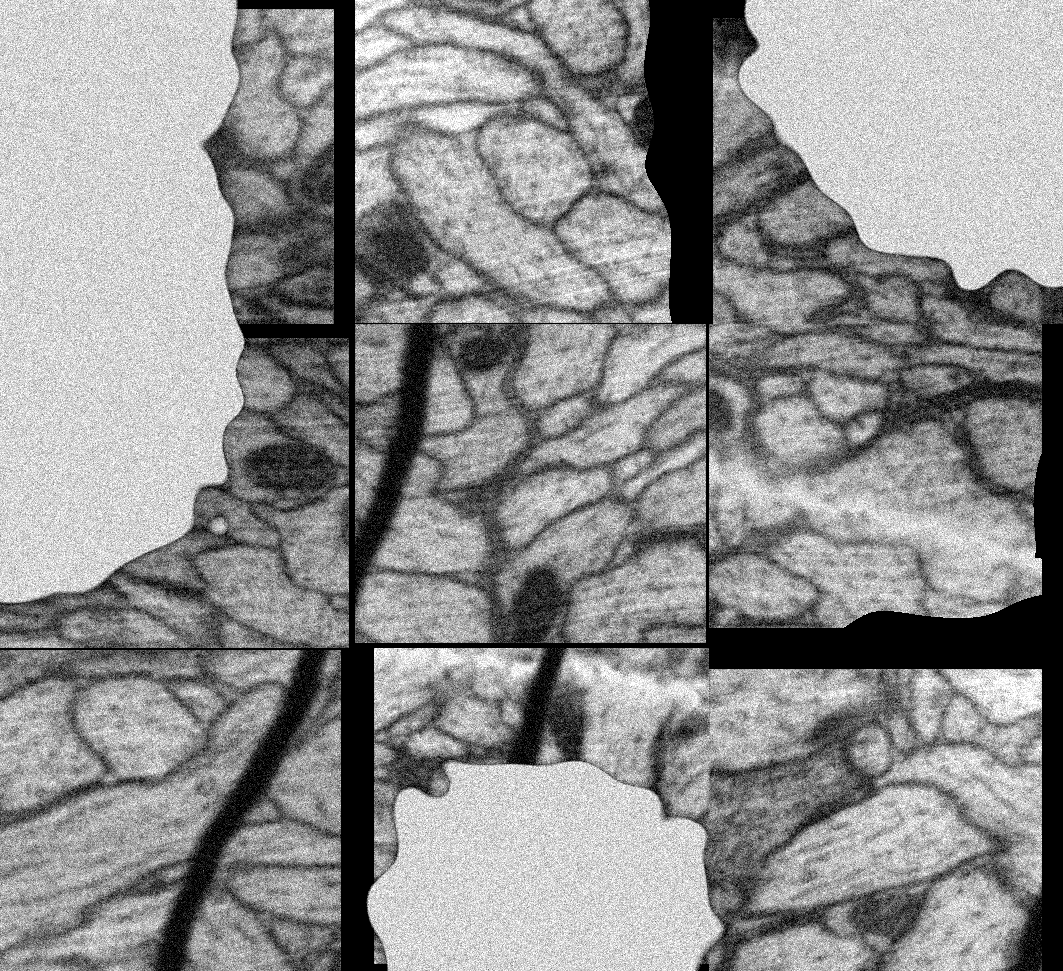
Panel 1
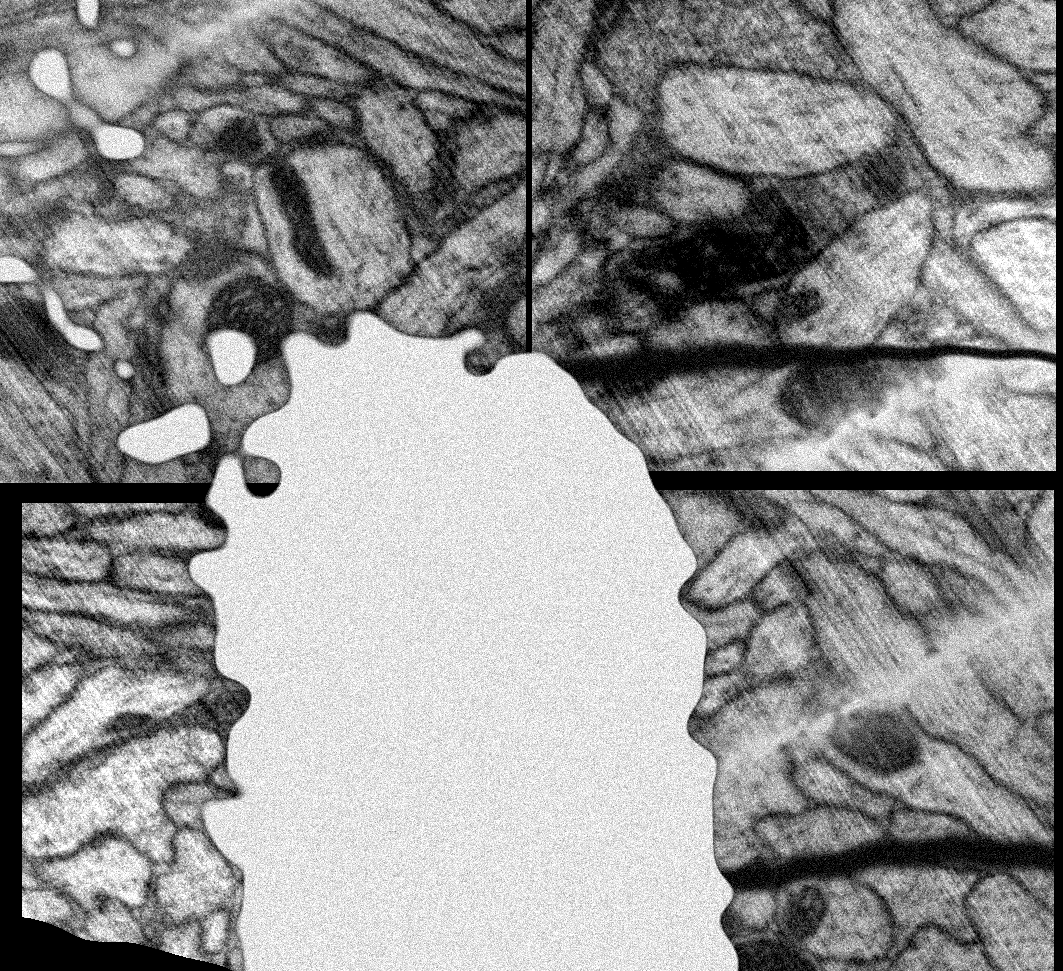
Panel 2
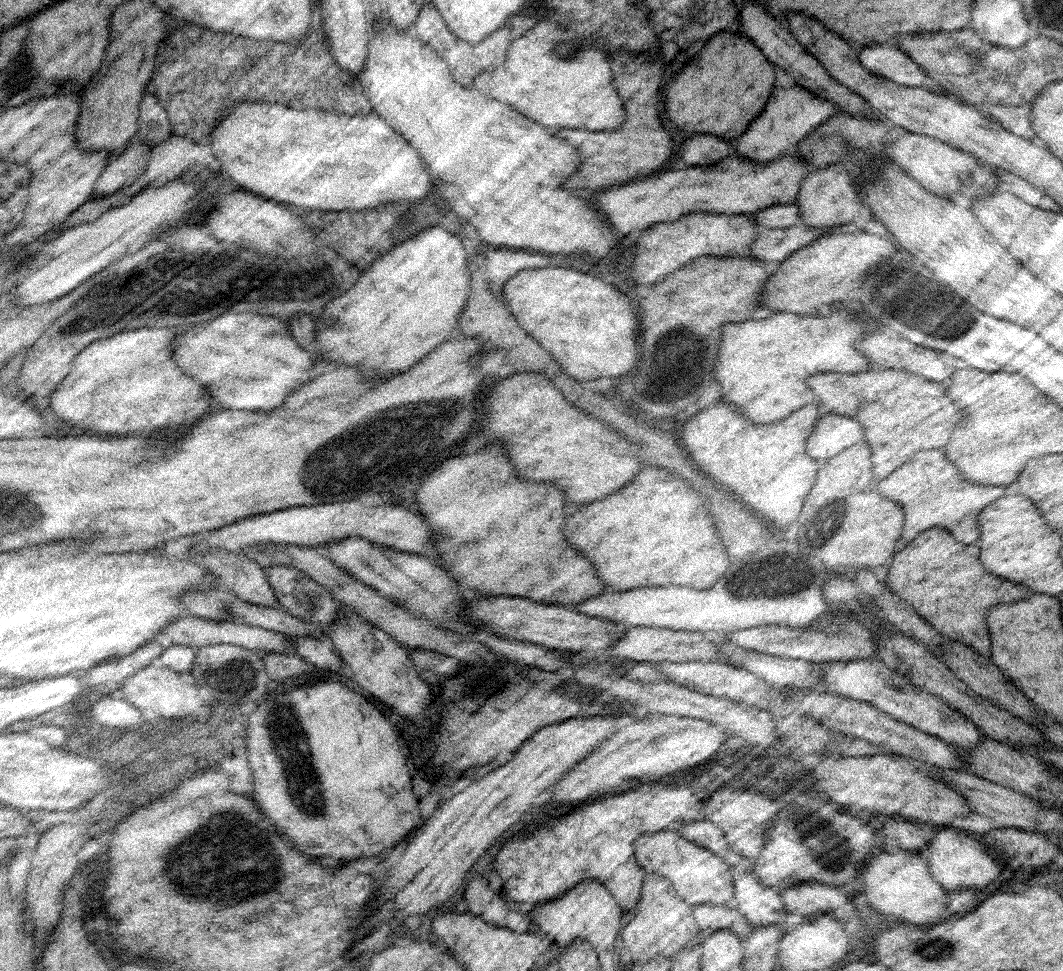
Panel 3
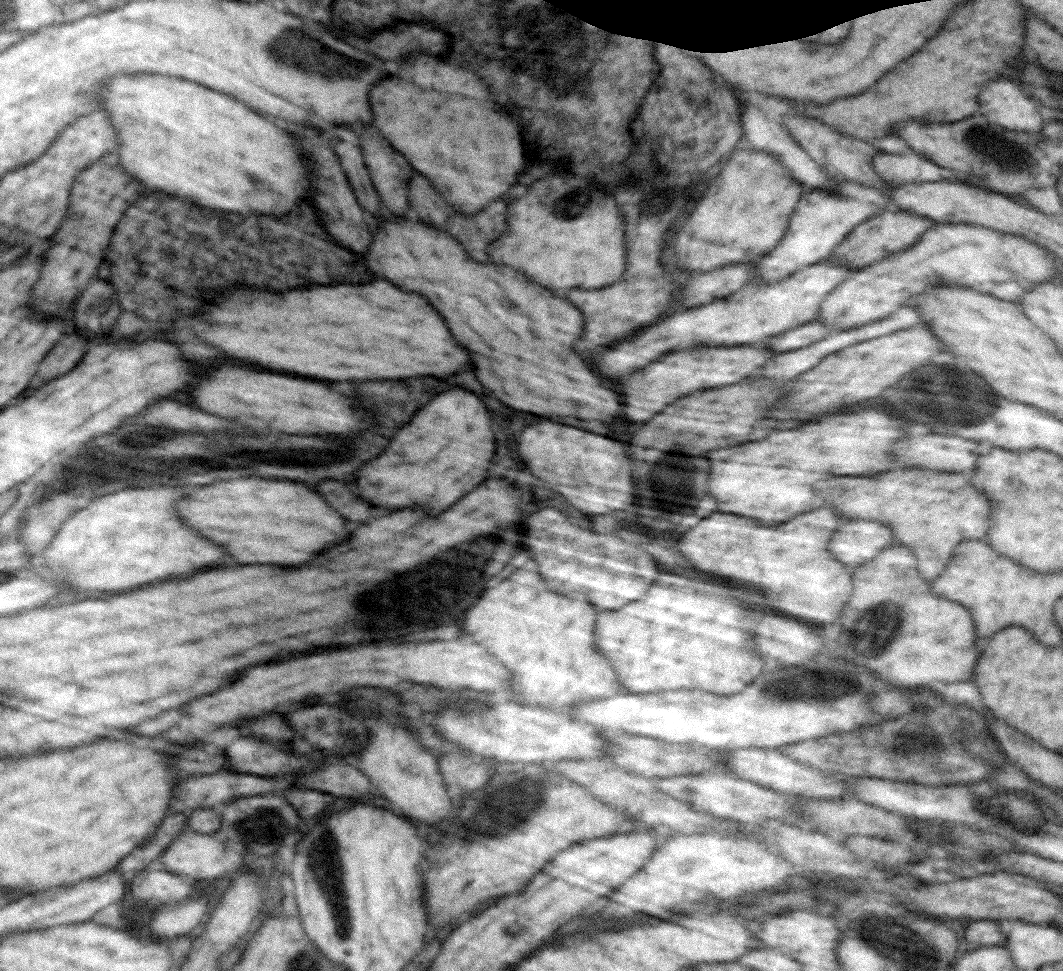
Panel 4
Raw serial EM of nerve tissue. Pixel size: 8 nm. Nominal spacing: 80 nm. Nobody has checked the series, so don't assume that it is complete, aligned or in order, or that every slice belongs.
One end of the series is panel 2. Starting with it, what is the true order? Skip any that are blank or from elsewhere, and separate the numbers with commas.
2, 3, 4, 1

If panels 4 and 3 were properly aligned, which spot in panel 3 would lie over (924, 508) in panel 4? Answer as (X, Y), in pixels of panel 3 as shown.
(898, 414)

